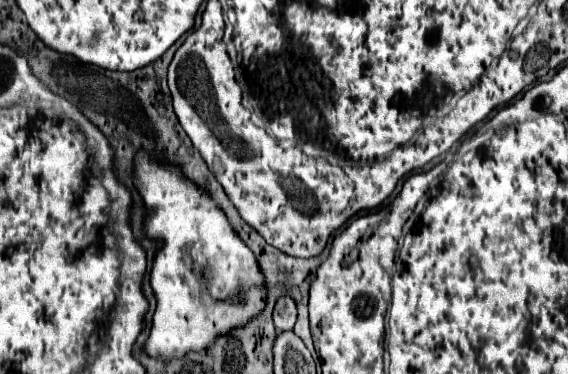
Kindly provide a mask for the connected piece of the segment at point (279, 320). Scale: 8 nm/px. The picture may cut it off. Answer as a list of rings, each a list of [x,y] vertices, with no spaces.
[[[284,296],[276,302],[276,308],[274,308],[274,326],[278,332],[286,332],[286,330],[292,330],[294,324],[296,324],[296,304],[292,298]]]

